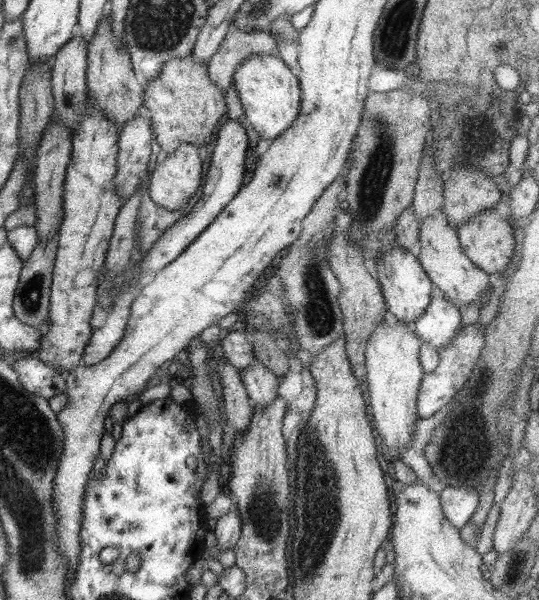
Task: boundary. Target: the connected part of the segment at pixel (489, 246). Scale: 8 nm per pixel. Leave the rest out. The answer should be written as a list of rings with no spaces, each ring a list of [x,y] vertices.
[[[496,209],[477,213],[471,220],[458,225],[456,229],[461,247],[467,257],[480,267],[483,272],[490,274],[503,273],[515,253],[514,230],[512,225]]]

